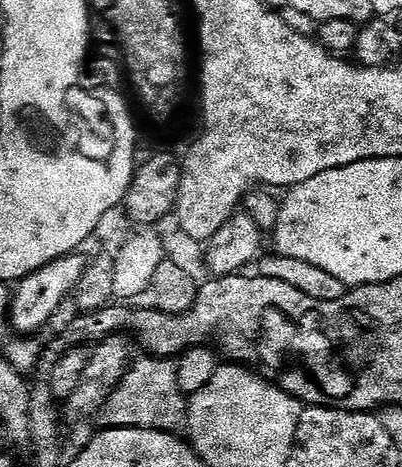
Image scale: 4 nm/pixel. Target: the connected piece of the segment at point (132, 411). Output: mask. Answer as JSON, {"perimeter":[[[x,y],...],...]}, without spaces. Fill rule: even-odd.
{"perimeter":[[[140,356],[140,361],[130,366],[112,390],[101,409],[103,425],[108,429],[156,429],[162,433],[175,433],[184,428],[188,398],[178,387],[176,362],[165,357]]]}

